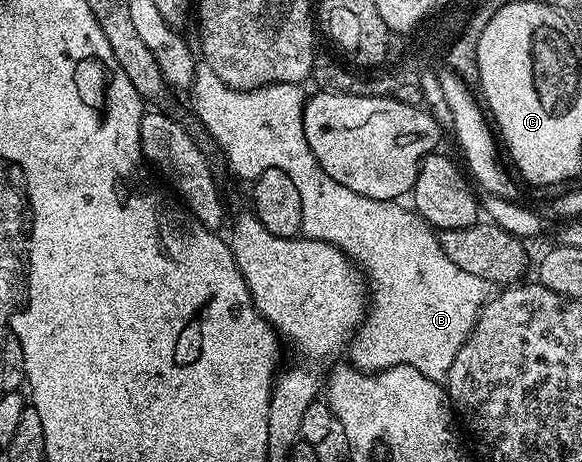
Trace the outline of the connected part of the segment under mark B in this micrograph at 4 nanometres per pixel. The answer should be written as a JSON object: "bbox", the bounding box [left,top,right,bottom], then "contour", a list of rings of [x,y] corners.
{"bbox":[189,64,493,383],"contour":[[[199,64],[195,68],[189,97],[200,124],[227,157],[228,168],[237,177],[247,180],[254,180],[269,168],[281,168],[281,172],[297,184],[297,193],[301,195],[302,233],[313,240],[335,246],[365,275],[369,287],[369,309],[363,325],[351,339],[350,365],[366,374],[394,366],[408,366],[417,368],[421,376],[429,376],[429,380],[442,383],[449,368],[453,368],[453,360],[457,360],[457,352],[461,352],[461,344],[465,344],[471,335],[481,308],[492,297],[493,287],[481,280],[481,276],[473,276],[457,268],[457,264],[445,256],[436,231],[414,209],[406,210],[398,201],[369,200],[369,196],[352,192],[345,188],[345,184],[337,184],[337,180],[333,180],[333,176],[317,164],[317,156],[313,156],[309,148],[309,140],[305,140],[303,107],[309,94],[303,88],[297,82],[275,82],[272,86],[258,86],[256,90],[234,90],[221,80],[221,76],[217,76],[217,72],[213,72],[213,68]]]}

